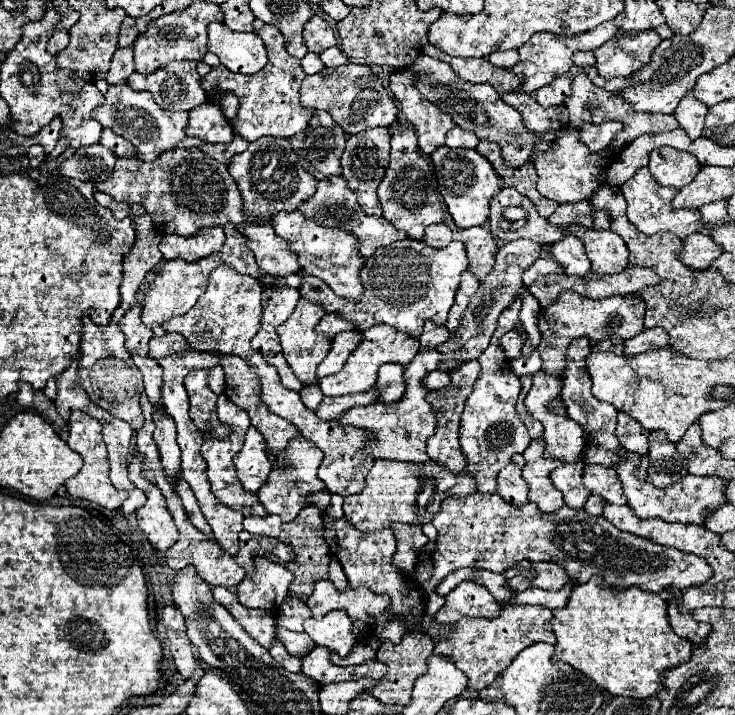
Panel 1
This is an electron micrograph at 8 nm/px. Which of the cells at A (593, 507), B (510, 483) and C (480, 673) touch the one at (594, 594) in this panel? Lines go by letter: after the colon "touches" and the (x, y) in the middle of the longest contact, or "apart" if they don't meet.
A: apart
B: apart
C: touches (552, 628)

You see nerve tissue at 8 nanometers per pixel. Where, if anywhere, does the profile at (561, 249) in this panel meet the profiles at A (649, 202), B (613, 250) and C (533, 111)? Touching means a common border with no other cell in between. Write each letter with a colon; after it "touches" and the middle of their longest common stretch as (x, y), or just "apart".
A: apart
B: touches (583, 247)
C: apart

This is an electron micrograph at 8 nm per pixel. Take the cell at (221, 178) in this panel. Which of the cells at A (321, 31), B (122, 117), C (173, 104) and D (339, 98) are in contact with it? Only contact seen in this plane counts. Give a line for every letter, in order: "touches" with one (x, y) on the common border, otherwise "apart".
A: apart
B: touches (158, 156)
C: apart
D: apart

